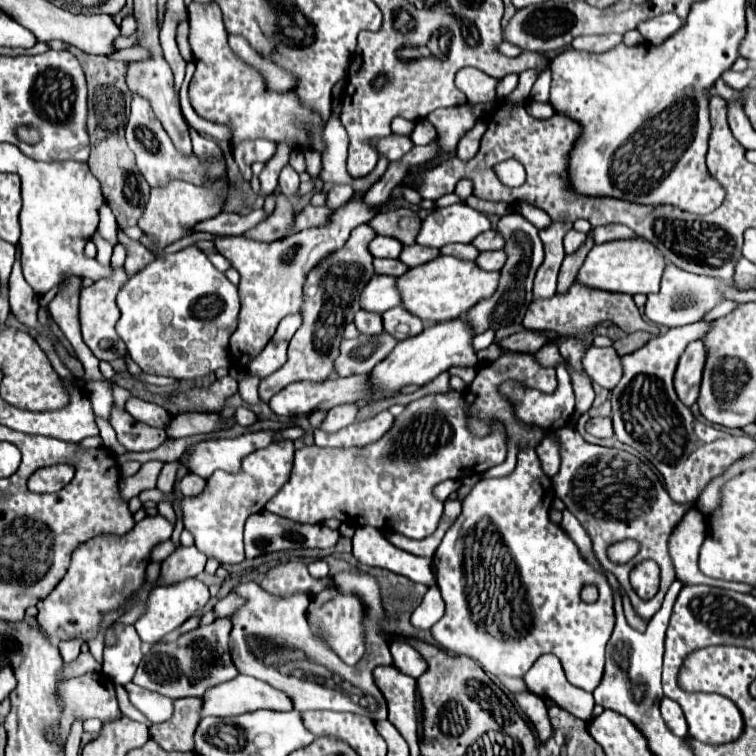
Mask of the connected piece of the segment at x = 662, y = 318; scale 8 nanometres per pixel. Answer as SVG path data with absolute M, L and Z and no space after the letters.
M667 264L663 278L661 278L661 290L657 294L649 294L647 296L647 304L645 304L645 316L655 322L655 324L663 324L667 328L675 328L675 326L685 326L691 322L701 320L701 316L711 310L719 300L721 294L715 290L715 284L719 284L719 280L713 278L699 278L691 272L679 270L673 264Z

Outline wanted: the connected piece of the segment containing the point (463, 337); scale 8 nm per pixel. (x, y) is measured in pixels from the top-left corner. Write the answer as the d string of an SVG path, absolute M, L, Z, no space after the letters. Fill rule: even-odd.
M451 320L427 326L421 334L405 338L403 342L397 342L397 346L391 350L391 354L379 362L373 372L369 374L373 398L385 398L397 394L403 386L409 384L425 384L433 380L437 374L449 370L451 366L477 366L477 356L473 350L473 330L463 320ZM381 394L381 396L375 396Z

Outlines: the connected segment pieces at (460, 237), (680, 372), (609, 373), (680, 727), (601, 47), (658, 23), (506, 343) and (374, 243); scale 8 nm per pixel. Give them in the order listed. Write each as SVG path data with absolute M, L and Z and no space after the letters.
M457 202L445 208L435 208L421 222L415 242L429 248L441 248L451 242L469 244L475 236L487 232L489 228L491 224L481 212Z
M697 340L685 348L685 352L681 354L681 358L677 362L673 386L675 386L679 400L685 406L695 404L695 400L699 396L699 382L701 382L701 374L703 374L705 356L707 354L703 350L703 342Z
M589 346L587 352L583 354L583 370L587 372L587 376L597 382L599 386L613 390L621 378L621 358L617 356L617 352L613 348L597 348L597 346Z
M671 698L661 700L661 716L673 734L687 734L687 722L679 704Z
M601 34L601 36L579 36L571 44L575 50L585 50L585 52L607 52L613 46L621 44L623 36L619 34Z
M661 14L661 16L651 18L647 24L639 24L637 30L647 42L657 44L657 42L663 42L665 38L669 38L671 34L675 34L681 26L683 26L683 22L679 20L679 16Z
M519 332L519 334L511 334L507 338L503 338L497 346L511 350L511 352L537 352L543 344L547 344L547 338L543 334L535 334L535 332Z
M375 236L369 242L369 252L373 258L399 258L403 244L395 238L387 238L387 236Z

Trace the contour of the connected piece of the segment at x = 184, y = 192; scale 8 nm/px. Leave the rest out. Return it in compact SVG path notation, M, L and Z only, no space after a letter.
M169 182L167 188L163 190L151 190L151 198L149 204L143 212L143 218L139 220L139 228L149 234L151 238L155 238L155 256L161 256L165 246L169 246L171 242L189 236L189 228L195 226L197 222L203 222L207 218L213 218L215 214L221 212L221 198L219 198L219 184L211 186L211 188L203 188L203 186L195 186L195 184L187 184L187 182Z

